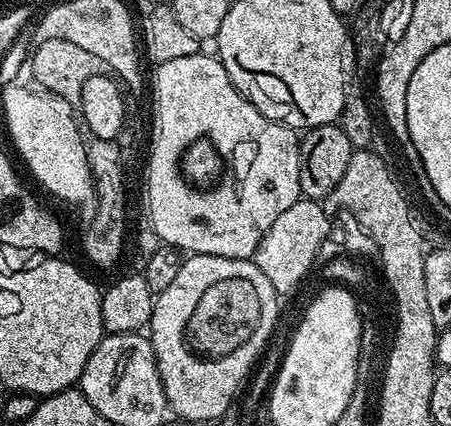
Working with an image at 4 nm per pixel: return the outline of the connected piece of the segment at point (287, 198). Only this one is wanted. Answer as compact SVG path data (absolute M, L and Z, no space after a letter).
M200 54L176 57L176 61L164 61L157 64L153 70L154 87L152 87L152 93L156 97L156 146L154 146L154 163L148 165L148 209L156 224L153 234L157 238L162 238L159 240L163 244L182 253L219 255L229 259L250 259L254 250L260 245L264 233L268 233L268 229L272 229L272 221L276 221L276 217L280 217L280 213L284 213L284 209L296 205L296 201L303 198L300 189L299 132L282 123L274 123L259 113L232 85L224 65L218 58Z

